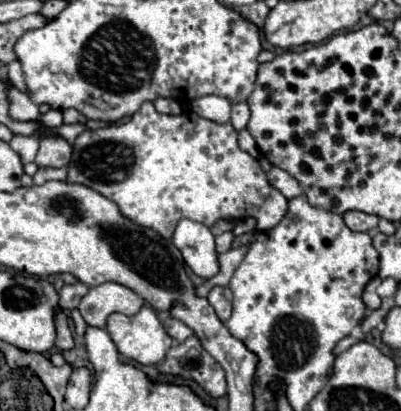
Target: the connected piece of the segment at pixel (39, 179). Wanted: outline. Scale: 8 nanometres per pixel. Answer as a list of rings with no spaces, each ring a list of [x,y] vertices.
[[[40,167],[34,175],[34,183],[36,185],[42,185],[50,179],[58,179],[58,181],[64,181],[66,179],[66,169],[48,169],[48,167]]]

